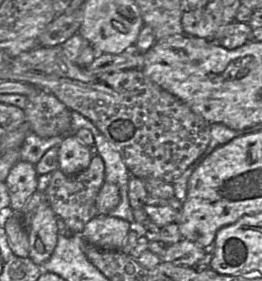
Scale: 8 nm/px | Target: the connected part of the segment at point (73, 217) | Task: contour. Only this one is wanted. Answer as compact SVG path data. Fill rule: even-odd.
M94 153L89 166L75 175L66 175L58 167L53 173L45 191L47 202L59 219L66 224L71 234L81 234L85 225L98 216L97 195L105 182L105 164L100 155Z

